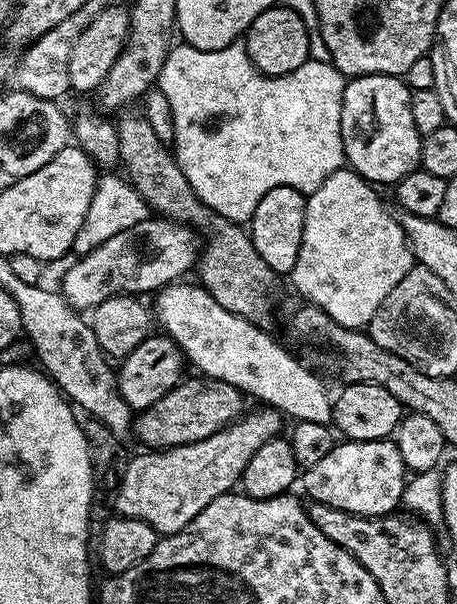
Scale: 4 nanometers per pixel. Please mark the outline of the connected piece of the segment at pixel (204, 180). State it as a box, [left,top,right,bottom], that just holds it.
[156,40,348,224]

